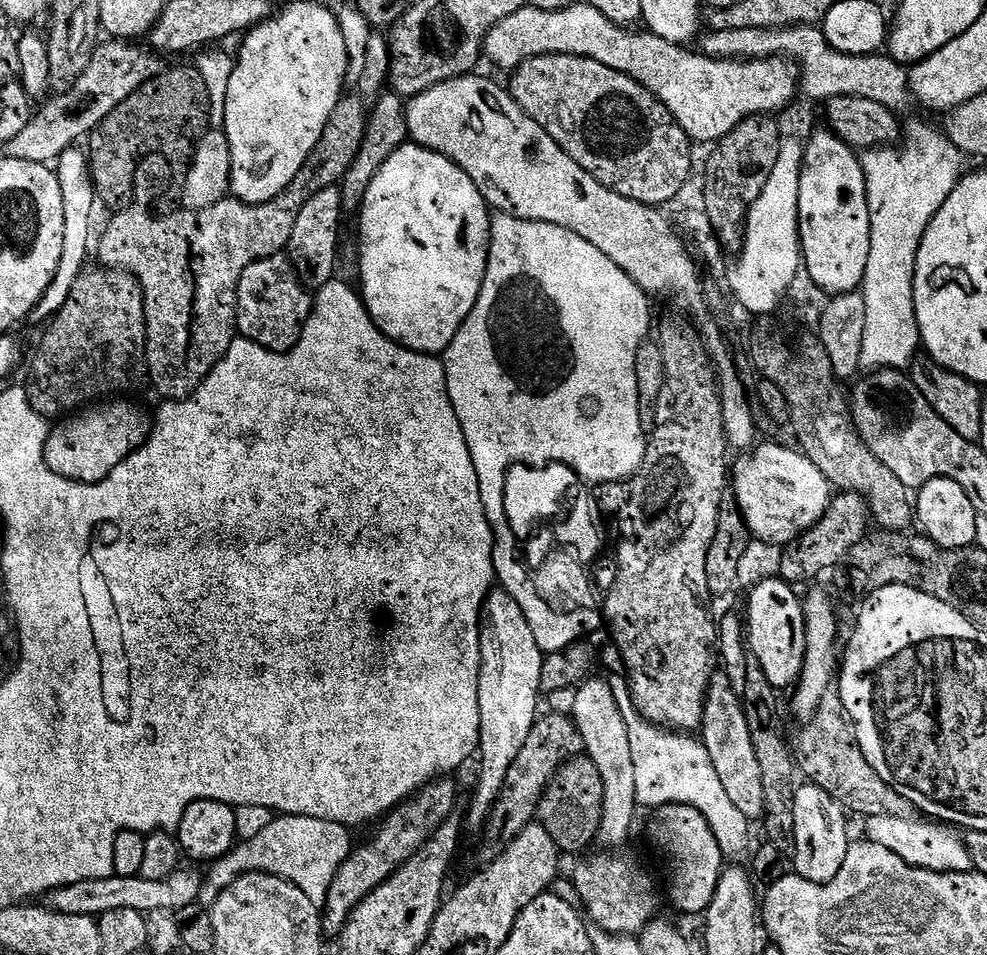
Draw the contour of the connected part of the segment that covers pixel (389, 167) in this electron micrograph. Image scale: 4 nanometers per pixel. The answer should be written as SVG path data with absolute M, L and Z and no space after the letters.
M406 142L378 170L374 182L370 182L370 190L366 190L364 202L358 213L362 228L362 244L360 246L360 266L362 268L362 299L372 320L385 332L392 341L401 348L408 348L411 352L423 352L425 354L443 354L454 342L454 338L460 333L461 326L466 318L474 310L474 306L480 297L484 272L488 268L488 241L490 239L490 209L488 203L482 198L478 186L462 169L450 162L437 152L431 152L429 148L422 148L419 144Z

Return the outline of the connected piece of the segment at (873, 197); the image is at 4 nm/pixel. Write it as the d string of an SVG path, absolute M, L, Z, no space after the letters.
M912 124L909 128L907 125L906 135L899 146L869 148L863 153L862 163L870 206L870 258L862 285L866 302L866 334L862 336L860 362L868 370L904 370L915 358L916 351L919 353L922 348L914 306L916 259L920 243L934 214L942 210L946 198L950 198L950 194L960 183L961 175L965 171L966 157L960 149L953 146L941 129L939 132L928 124Z

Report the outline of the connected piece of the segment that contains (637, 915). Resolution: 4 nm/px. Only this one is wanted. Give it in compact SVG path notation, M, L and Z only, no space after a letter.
M604 854L584 860L576 868L576 894L583 911L595 927L612 936L639 937L649 927L660 908L660 892L656 880L636 860L620 854Z

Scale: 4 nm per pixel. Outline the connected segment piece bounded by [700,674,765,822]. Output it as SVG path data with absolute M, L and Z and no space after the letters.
M725 674L713 677L704 703L703 722L700 727L701 741L714 764L714 770L722 786L739 811L750 822L761 821L765 816L765 798L760 763L752 744L749 722L740 696L734 692Z

